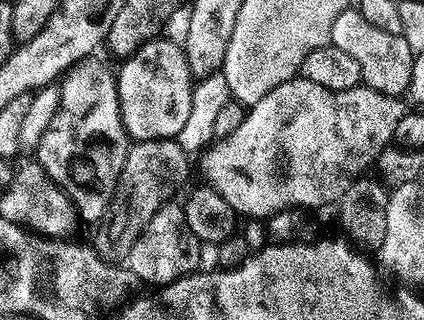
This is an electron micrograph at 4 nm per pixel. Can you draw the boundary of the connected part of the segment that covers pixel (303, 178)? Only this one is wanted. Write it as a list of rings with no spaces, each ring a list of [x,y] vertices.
[[[293,78],[274,86],[266,98],[262,98],[258,103],[251,105],[245,111],[242,118],[242,126],[234,130],[234,134],[217,139],[216,145],[208,152],[208,180],[207,187],[214,189],[226,202],[236,211],[237,217],[251,218],[253,220],[263,221],[265,218],[278,214],[287,208],[298,208],[301,210],[313,210],[312,208],[324,208],[327,204],[335,205],[349,188],[357,183],[356,180],[363,174],[364,170],[370,165],[375,165],[379,154],[384,148],[393,143],[394,133],[396,131],[396,122],[398,111],[389,97],[382,95],[378,90],[373,88],[351,88],[350,90],[326,90],[326,86],[318,86],[318,82],[310,82],[303,78]]]

